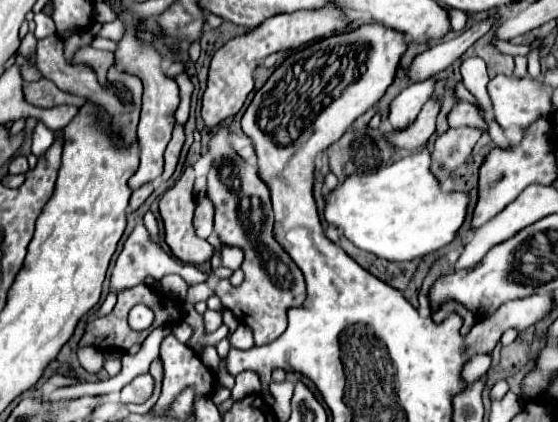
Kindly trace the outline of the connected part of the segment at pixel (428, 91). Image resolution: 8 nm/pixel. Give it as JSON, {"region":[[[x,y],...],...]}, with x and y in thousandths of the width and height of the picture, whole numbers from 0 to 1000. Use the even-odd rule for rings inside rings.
{"region":[[[762,190],[751,199],[729,204],[697,246],[697,289],[704,294],[704,303],[719,308],[726,303],[726,294],[733,299],[747,280],[758,246],[776,232],[776,223],[780,223],[780,190]]]}

